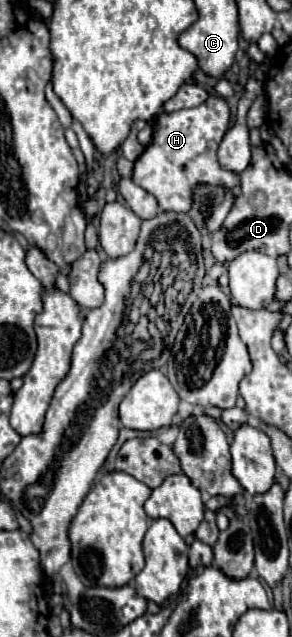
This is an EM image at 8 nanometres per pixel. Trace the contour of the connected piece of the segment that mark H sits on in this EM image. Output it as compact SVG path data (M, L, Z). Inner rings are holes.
M210 96L204 104L196 106L196 108L184 108L178 112L160 112L154 120L154 134L152 134L152 142L144 148L144 152L138 156L136 164L134 164L134 174L132 180L142 186L146 192L150 192L156 200L160 210L166 212L188 212L192 208L192 196L194 190L202 184L208 186L220 186L224 190L230 190L234 198L240 196L240 174L238 172L230 172L224 170L216 158L216 150L218 144L222 142L226 130L230 126L230 108L224 102L224 98L220 96Z

